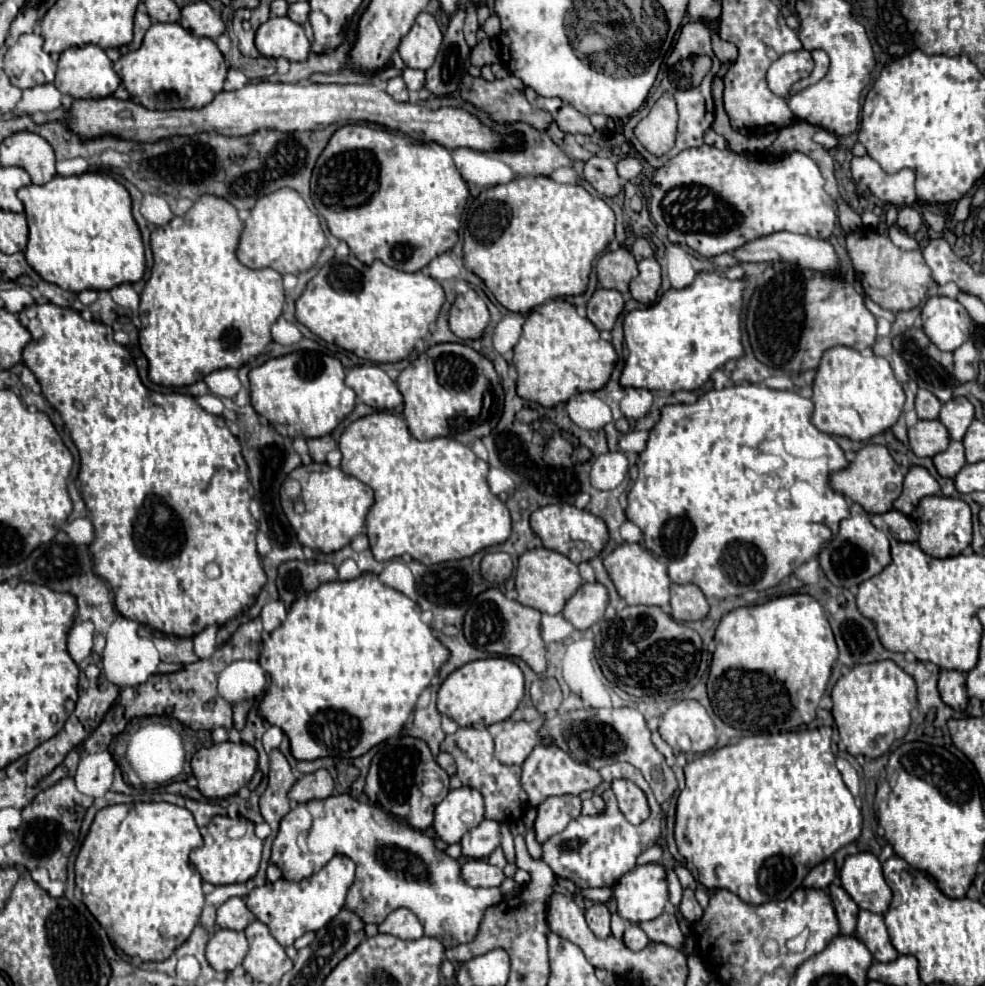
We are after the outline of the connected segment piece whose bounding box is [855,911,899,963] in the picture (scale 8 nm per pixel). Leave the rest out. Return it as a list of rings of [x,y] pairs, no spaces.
[[[859,911],[855,937],[867,945],[867,949],[873,953],[873,957],[877,961],[883,961],[883,963],[893,961],[899,955],[889,941],[889,933],[883,923],[883,915],[877,915],[871,911]]]

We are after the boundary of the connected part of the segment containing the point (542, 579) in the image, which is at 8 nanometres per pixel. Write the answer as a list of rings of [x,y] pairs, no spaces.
[[[537,547],[519,557],[519,565],[517,565],[517,573],[515,573],[515,589],[519,593],[517,601],[521,605],[533,607],[541,613],[557,615],[563,611],[567,599],[575,595],[575,591],[581,587],[581,583],[583,583],[583,579],[577,573],[577,565],[561,553],[549,551],[545,547]]]

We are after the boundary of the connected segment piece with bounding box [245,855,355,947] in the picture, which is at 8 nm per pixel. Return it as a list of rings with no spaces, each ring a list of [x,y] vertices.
[[[335,855],[321,871],[313,873],[311,877],[303,881],[287,881],[279,879],[275,883],[265,883],[263,887],[257,887],[257,891],[251,891],[245,897],[245,903],[249,911],[263,921],[271,935],[283,945],[293,945],[297,937],[301,937],[307,931],[319,931],[325,927],[341,909],[345,903],[345,893],[351,887],[355,877],[355,863],[345,855]]]

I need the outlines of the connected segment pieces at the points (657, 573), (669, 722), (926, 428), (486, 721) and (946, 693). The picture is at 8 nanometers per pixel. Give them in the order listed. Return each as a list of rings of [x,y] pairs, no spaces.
[[[621,543],[617,545],[605,559],[603,565],[617,589],[617,593],[627,601],[627,605],[665,605],[669,603],[669,585],[671,579],[667,575],[665,563],[657,561],[651,551],[641,547],[639,543]]]
[[[691,699],[679,701],[665,711],[659,733],[675,753],[705,753],[717,743],[711,717],[701,703]]]
[[[917,421],[909,429],[909,445],[917,457],[933,457],[949,445],[949,433],[945,425],[935,421]]]
[[[491,657],[467,663],[453,671],[439,687],[437,709],[439,713],[457,721],[461,727],[467,725],[489,727],[493,723],[509,719],[511,713],[517,709],[521,697],[523,697],[521,669],[505,657]]]
[[[941,669],[939,675],[939,693],[945,703],[957,711],[967,707],[967,691],[965,691],[965,675],[959,671]]]

